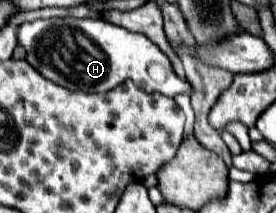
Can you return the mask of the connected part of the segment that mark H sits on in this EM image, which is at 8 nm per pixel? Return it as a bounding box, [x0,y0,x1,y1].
[17,17,193,97]

